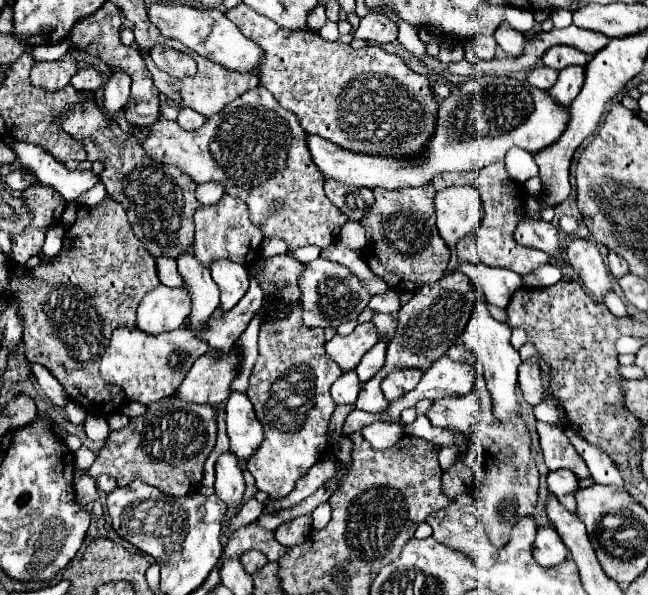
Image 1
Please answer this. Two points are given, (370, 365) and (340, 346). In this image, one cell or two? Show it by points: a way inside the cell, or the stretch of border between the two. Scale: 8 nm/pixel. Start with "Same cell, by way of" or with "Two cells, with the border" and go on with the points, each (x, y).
Two cells, with the border (354, 370), (360, 364), (362, 357), (372, 347), (376, 346), (380, 335)

